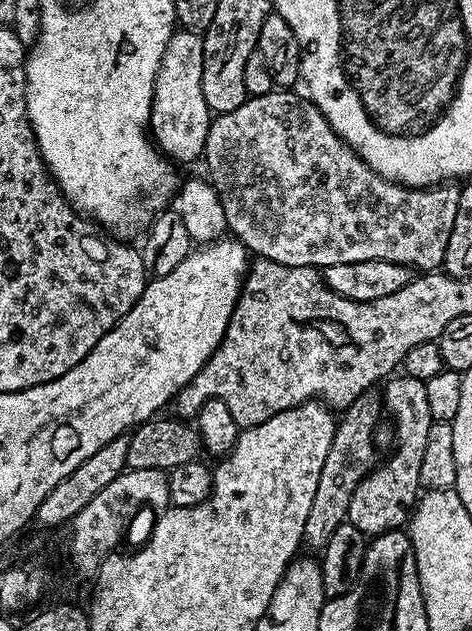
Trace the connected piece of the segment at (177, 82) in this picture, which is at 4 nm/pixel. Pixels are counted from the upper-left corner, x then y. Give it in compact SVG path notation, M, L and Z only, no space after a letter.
M191 29L173 32L162 57L152 96L150 136L161 153L173 162L203 158L206 135L212 125L213 114L202 93L204 71L204 39Z

